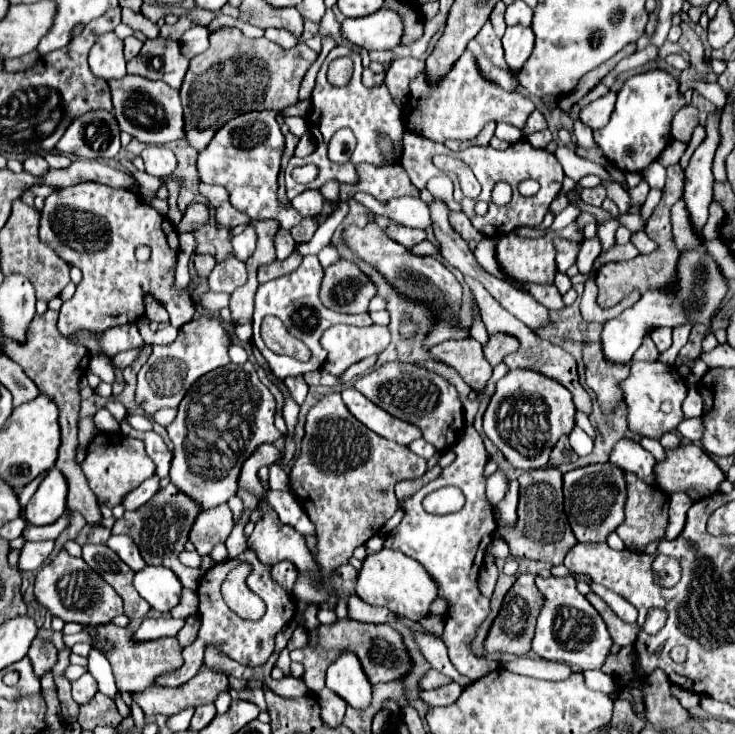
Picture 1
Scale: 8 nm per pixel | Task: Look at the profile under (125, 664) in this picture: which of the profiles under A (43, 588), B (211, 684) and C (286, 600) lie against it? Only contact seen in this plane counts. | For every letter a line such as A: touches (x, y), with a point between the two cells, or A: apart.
A: touches (100, 624)
B: touches (144, 689)
C: touches (172, 669)

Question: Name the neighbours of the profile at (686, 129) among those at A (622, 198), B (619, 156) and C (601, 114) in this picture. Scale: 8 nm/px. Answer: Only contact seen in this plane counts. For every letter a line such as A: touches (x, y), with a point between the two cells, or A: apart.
A: apart
B: touches (674, 117)
C: apart

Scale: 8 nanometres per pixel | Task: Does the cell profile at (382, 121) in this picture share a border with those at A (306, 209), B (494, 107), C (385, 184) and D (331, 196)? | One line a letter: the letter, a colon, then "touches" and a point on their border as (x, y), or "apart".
A: touches (304, 191)
B: touches (402, 119)
C: touches (356, 173)
D: touches (330, 180)

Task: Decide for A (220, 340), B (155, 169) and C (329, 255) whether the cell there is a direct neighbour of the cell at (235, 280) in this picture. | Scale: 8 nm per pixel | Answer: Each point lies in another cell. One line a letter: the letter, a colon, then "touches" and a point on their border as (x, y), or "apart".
A: apart
B: apart
C: apart

